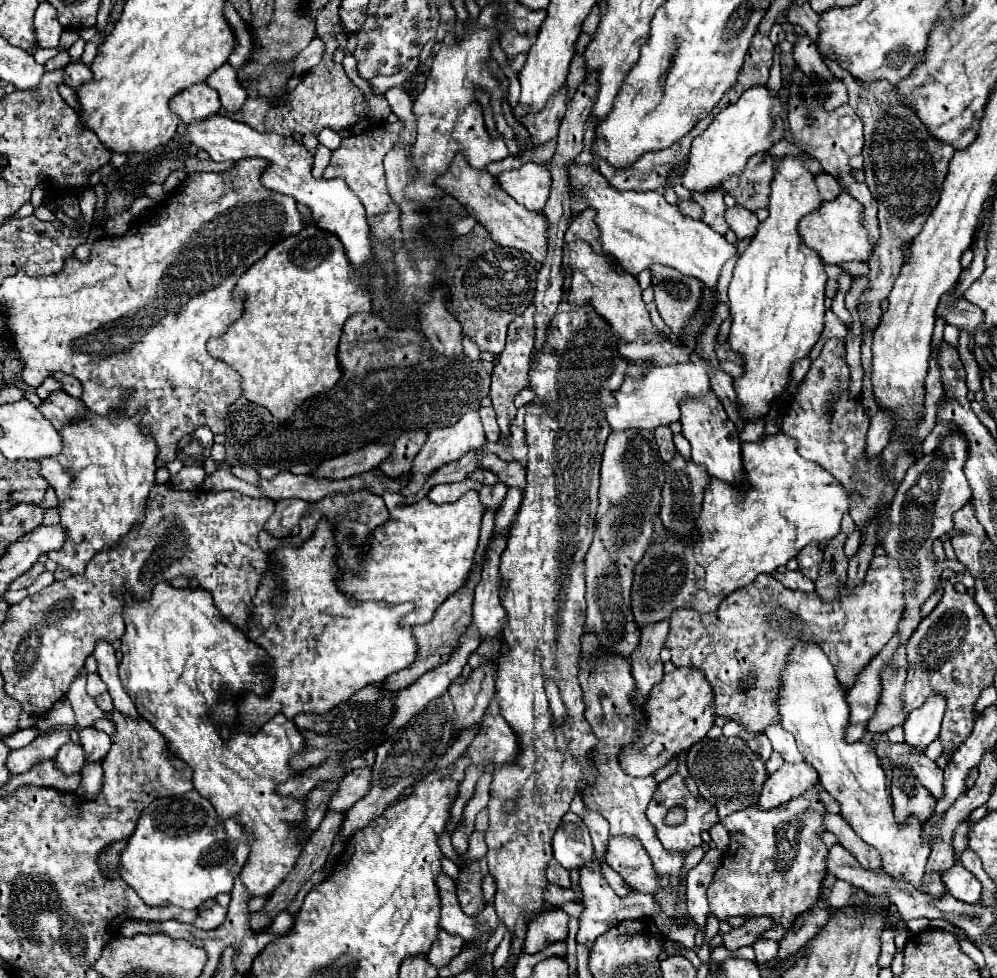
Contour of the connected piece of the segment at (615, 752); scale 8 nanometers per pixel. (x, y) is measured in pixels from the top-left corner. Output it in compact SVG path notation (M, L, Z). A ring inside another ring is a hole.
M585 633L583 635L583 659L579 663L579 683L585 691L585 703L587 703L587 711L585 717L597 737L597 745L591 751L591 759L595 763L597 769L597 777L593 781L593 785L589 787L581 787L583 793L583 801L589 809L601 813L609 825L611 825L611 835L635 835L641 845L645 847L645 851L649 853L653 867L657 873L671 873L671 883L673 887L667 891L657 891L655 893L655 901L659 903L661 911L665 915L673 915L675 907L677 907L677 889L679 889L679 873L685 861L685 855L681 853L665 853L663 845L657 841L655 829L653 825L649 825L645 809L653 797L653 791L657 789L657 783L651 777L645 779L637 779L637 777L629 777L627 773L623 773L623 769L619 767L619 751L625 745L631 745L637 737L637 723L643 721L643 713L641 707L635 707L629 703L629 693L633 691L633 677L631 677L631 669L629 669L629 659L621 657L621 655L611 655L599 649L599 641L593 633Z

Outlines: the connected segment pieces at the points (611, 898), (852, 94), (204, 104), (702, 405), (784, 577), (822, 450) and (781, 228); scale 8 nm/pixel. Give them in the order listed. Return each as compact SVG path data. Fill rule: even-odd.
M597 861L587 863L581 871L581 889L583 889L583 921L579 919L579 933L577 933L577 943L591 947L599 935L603 935L607 929L613 925L619 925L619 921L627 917L653 917L659 915L659 907L653 900L652 894L632 892L626 897L619 897L613 893L613 889L607 885L607 881L601 877L597 869Z
M827 61L827 67L845 83L849 93L849 107L863 121L865 183L879 203L881 241L875 249L873 259L869 259L869 287L857 301L857 315L865 335L867 331L875 331L881 321L881 301L891 293L901 269L901 245L905 241L913 241L913 237L925 225L929 213L935 209L947 175L947 165L955 149L951 145L941 145L927 133L925 127L921 127L917 115L901 105L893 85L885 81L873 81L873 85L857 85L857 81L843 73L843 69L837 69L833 61Z
M197 83L193 87L179 91L169 101L169 107L183 123L191 123L191 121L203 121L215 115L221 103L215 89L207 87L205 83Z
M715 393L687 397L679 403L681 409L681 433L691 443L691 459L707 469L709 475L729 481L735 485L743 485L743 467L741 467L741 441L737 427L729 421L721 401L717 401Z
M787 571L787 573L773 573L773 577L775 579L779 579L785 587L789 587L789 589L799 589L799 591L807 591L807 593L811 593L811 591L815 591L815 583L807 577L805 579L805 575L801 573L801 571Z
M829 339L821 351L821 355L811 363L809 373L803 379L801 391L795 395L789 411L783 417L783 433L797 439L797 453L807 461L813 461L827 469L837 481L851 493L849 513L857 527L865 527L865 523L877 519L885 497L895 495L897 487L891 481L881 477L881 461L861 461L861 453L865 449L865 435L869 429L869 417L859 403L859 399L847 397L849 387L849 365L845 363L845 343L841 339ZM843 389L841 397L835 399L833 393ZM827 409L833 409L833 415L827 415Z
M785 157L775 171L771 183L771 203L769 203L769 217L759 223L757 233L749 247L739 255L739 261L733 271L733 279L729 285L729 311L731 311L731 331L729 331L729 345L735 353L743 357L743 375L733 381L737 391L737 403L741 417L745 421L759 421L769 413L769 407L777 395L785 389L791 379L793 363L807 357L811 347L817 343L823 331L823 317L825 317L825 283L827 275L823 271L823 261L801 243L797 233L797 223L807 213L819 209L821 197L817 193L817 185L813 175L803 167L803 159L799 157Z

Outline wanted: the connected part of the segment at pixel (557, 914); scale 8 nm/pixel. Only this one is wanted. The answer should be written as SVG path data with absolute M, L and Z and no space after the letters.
M545 911L535 921L531 919L523 953L533 955L555 941L563 941L567 937L567 921L569 915L565 911Z

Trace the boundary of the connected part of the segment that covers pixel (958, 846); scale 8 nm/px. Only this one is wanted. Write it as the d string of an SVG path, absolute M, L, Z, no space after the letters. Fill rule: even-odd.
M963 821L961 827L959 827L957 833L955 833L955 853L957 853L957 857L959 857L961 851L967 847L967 837L965 837L965 835L967 835L967 829L969 829L969 827L967 827L967 821Z

